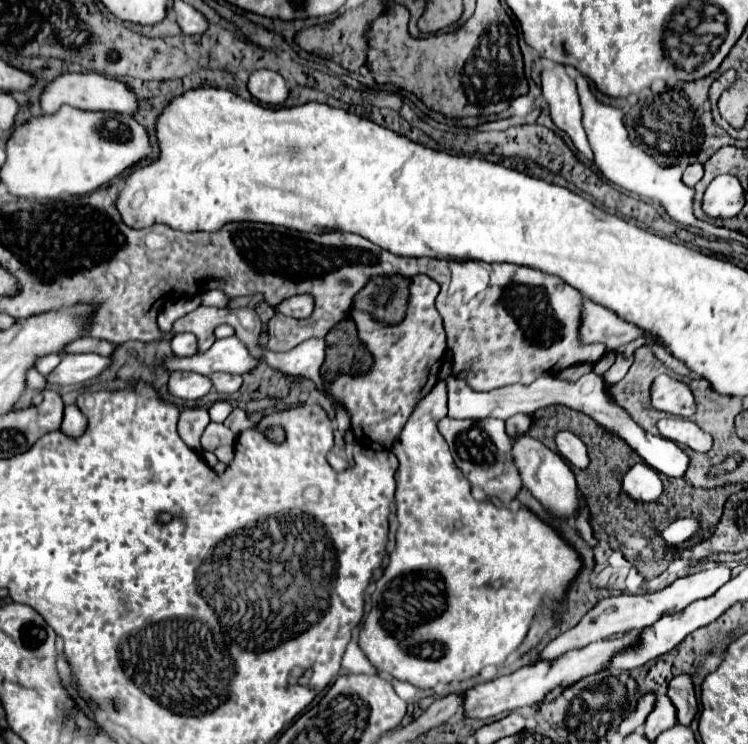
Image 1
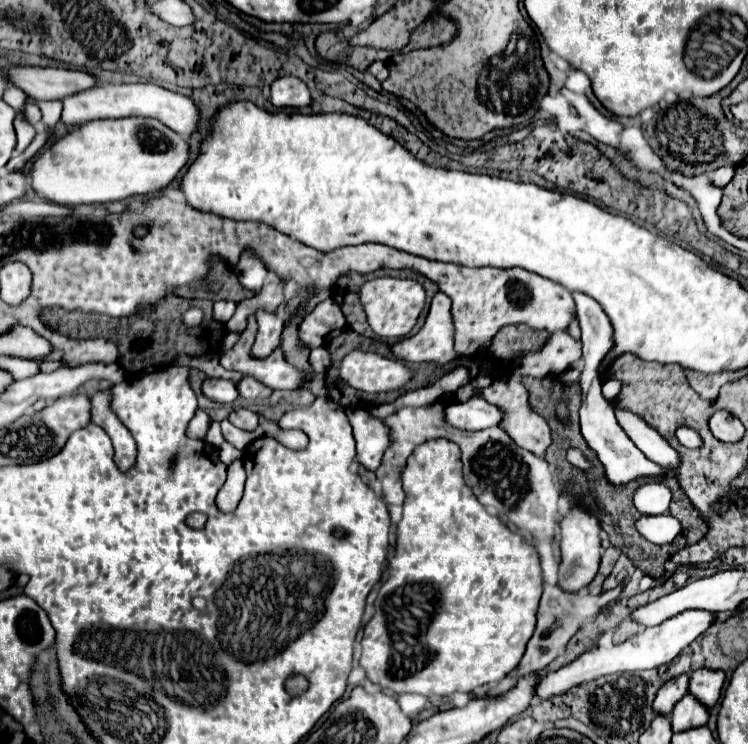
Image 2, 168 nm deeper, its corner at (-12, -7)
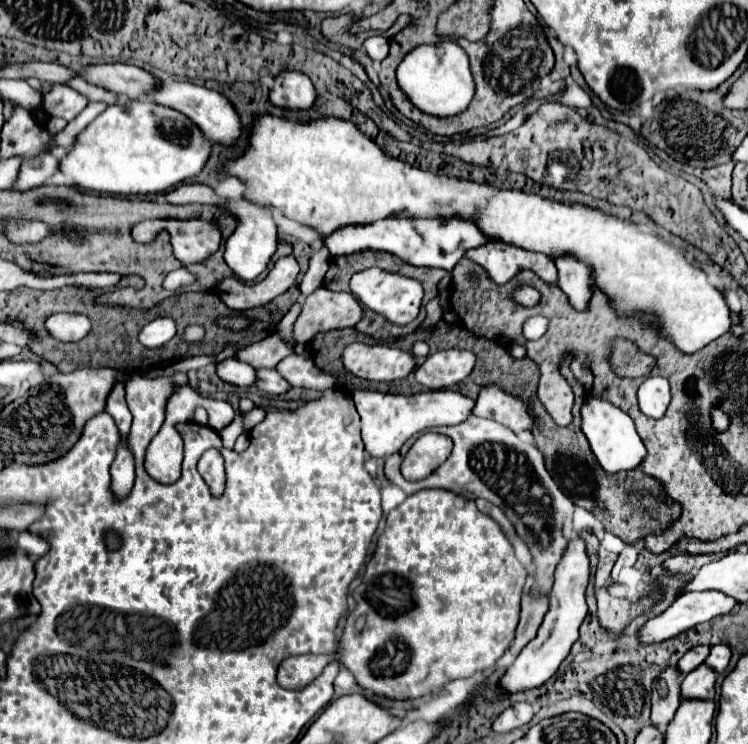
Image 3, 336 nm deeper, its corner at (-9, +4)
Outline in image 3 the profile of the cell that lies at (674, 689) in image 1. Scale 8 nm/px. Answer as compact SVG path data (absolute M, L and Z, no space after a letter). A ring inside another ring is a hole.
M713 645L705 663L713 665L713 669L717 669L717 673L721 673L727 669L729 661L731 661L731 647L729 645Z

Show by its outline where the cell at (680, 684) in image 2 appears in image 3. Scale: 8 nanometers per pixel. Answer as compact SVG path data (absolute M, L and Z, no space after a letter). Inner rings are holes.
M699 645L699 647L693 647L685 653L685 657L681 657L681 661L677 663L677 667L683 671L683 673L689 673L693 669L697 669L709 655L711 647L709 645Z

